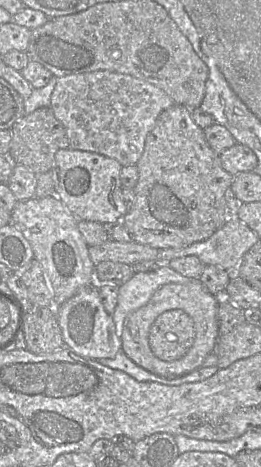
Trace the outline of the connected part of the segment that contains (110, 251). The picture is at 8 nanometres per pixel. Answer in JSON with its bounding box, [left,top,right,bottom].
[89,239,159,266]

